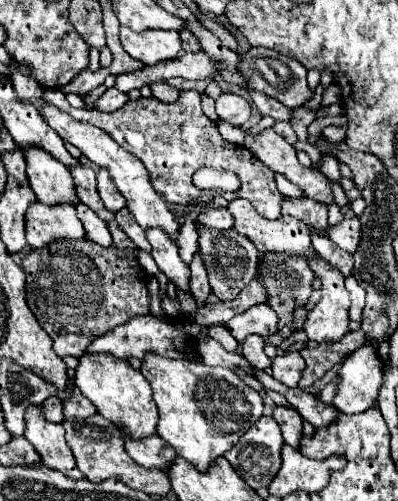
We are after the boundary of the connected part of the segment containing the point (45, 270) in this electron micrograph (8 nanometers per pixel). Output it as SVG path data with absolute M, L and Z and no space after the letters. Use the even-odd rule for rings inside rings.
M80 165L70 169L76 195L86 199L86 205L98 205L96 213L100 219L108 221L108 229L114 237L110 247L98 247L90 241L54 241L48 247L38 251L30 251L22 269L26 273L26 301L38 323L46 329L46 333L54 339L54 351L60 357L84 355L86 347L106 331L116 325L128 323L134 317L142 317L150 313L150 289L148 289L148 273L140 267L136 259L136 245L130 237L120 229L114 219L114 213L108 211L96 191L96 173L88 165Z

